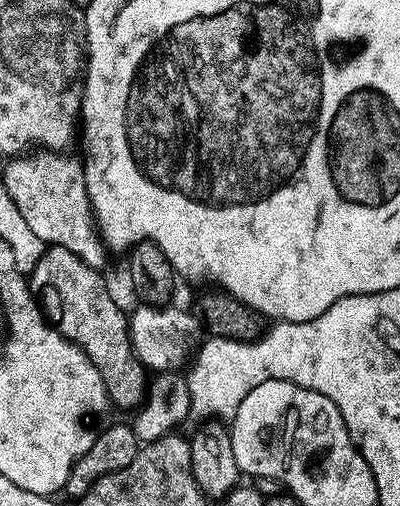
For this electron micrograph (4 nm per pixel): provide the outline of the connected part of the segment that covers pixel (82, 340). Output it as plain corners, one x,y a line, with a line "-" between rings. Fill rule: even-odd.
48,248
29,276
30,284
44,285
51,292
51,297
59,308
58,332
82,352
91,362
91,368
96,374
99,372
99,377
107,388
108,399
123,409
134,410
145,400
149,377
147,381
148,374
131,345
130,331
123,333
123,323
129,319
128,314
124,313
119,317
120,313
115,313
120,302
117,300
111,305
115,297
107,301
112,290
107,285
99,289
105,283
104,278
89,266
83,269
86,263
79,265
82,259
75,261
77,257
77,254
67,257
67,249

